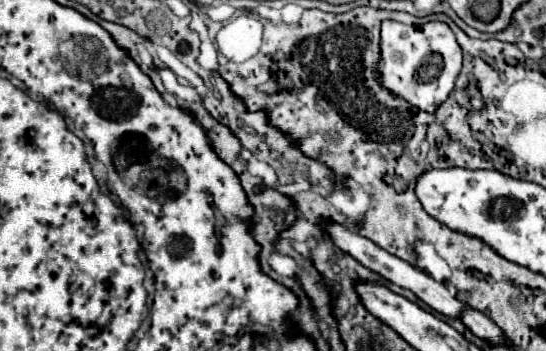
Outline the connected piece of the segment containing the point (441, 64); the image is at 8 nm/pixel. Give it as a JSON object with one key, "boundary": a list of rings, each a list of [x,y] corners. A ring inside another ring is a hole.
{"boundary":[[[395,20],[381,22],[381,58],[375,66],[379,74],[379,84],[391,94],[403,98],[411,106],[435,114],[435,110],[453,92],[455,78],[461,72],[461,48],[455,34],[443,22],[427,22],[425,26],[407,26]],[[431,58],[431,88],[419,88],[417,72]]]}

